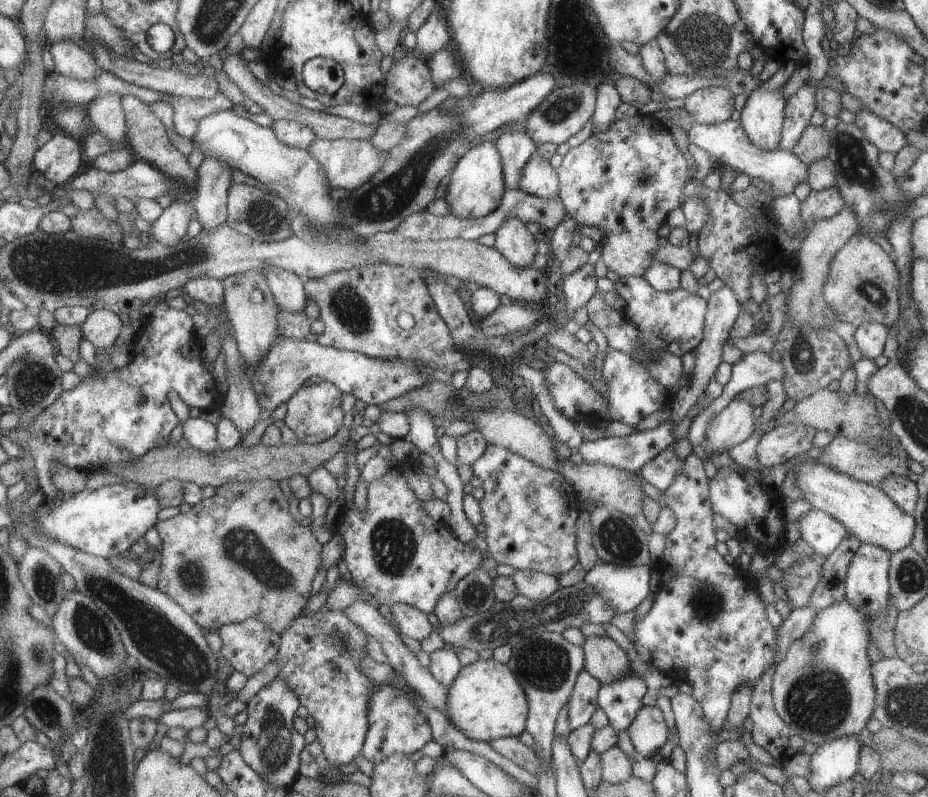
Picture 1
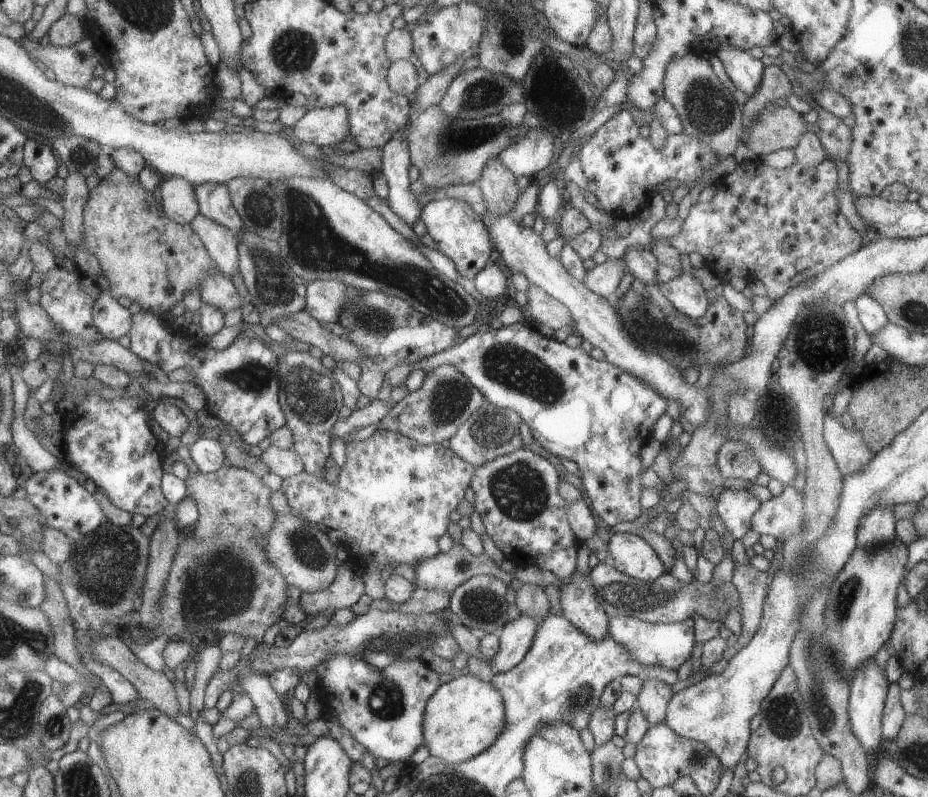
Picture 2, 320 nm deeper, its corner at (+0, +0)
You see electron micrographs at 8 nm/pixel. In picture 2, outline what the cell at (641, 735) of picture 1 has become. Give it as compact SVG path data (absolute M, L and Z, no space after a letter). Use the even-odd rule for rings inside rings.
M659 679L642 681L636 699L638 707L649 725L664 722L668 700L673 692L668 683Z

